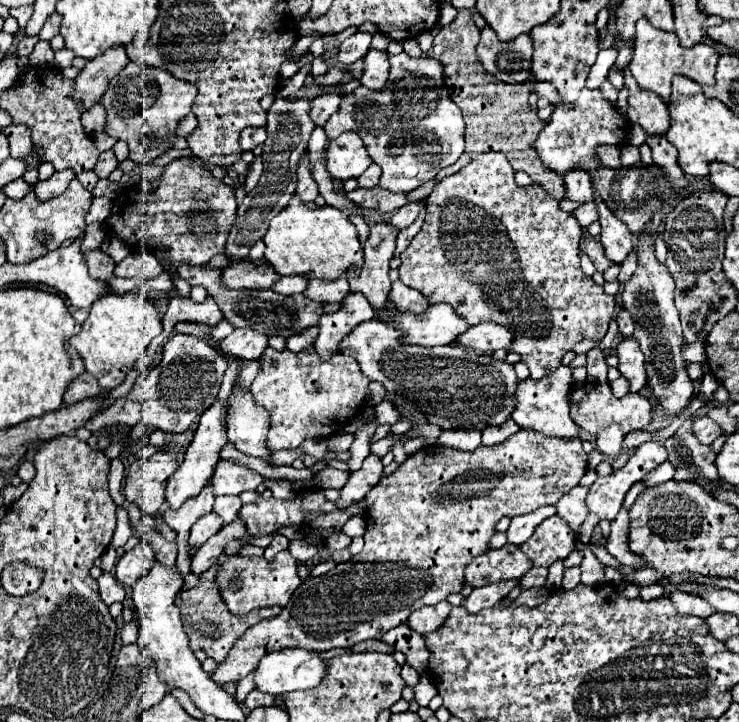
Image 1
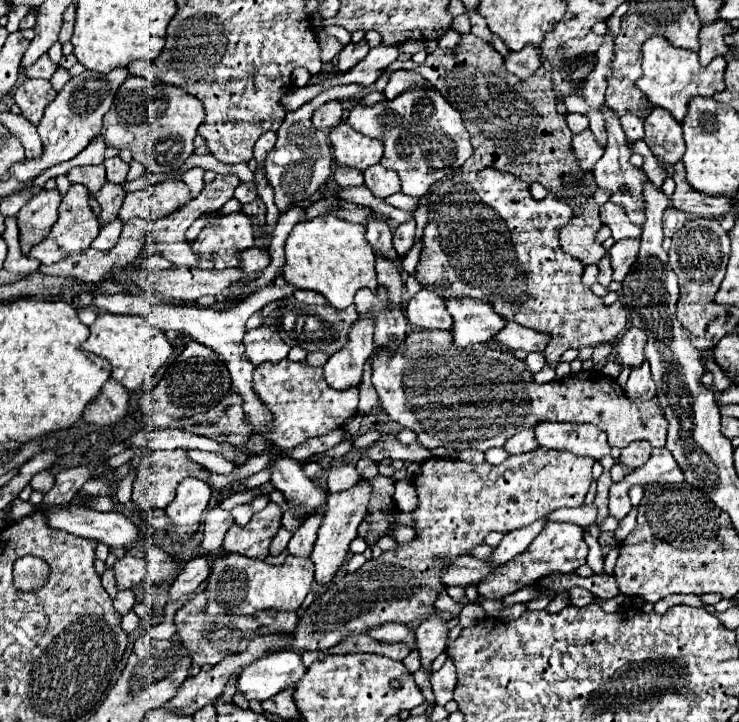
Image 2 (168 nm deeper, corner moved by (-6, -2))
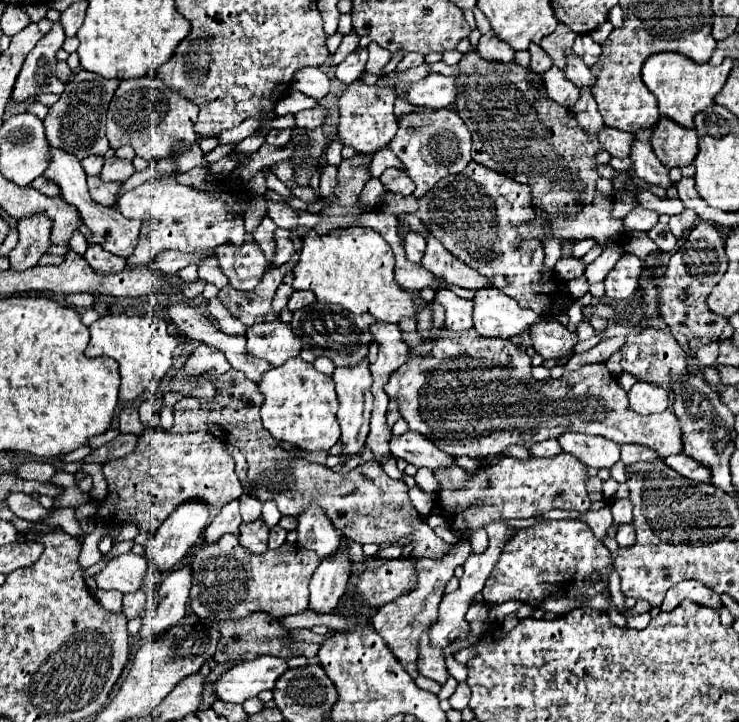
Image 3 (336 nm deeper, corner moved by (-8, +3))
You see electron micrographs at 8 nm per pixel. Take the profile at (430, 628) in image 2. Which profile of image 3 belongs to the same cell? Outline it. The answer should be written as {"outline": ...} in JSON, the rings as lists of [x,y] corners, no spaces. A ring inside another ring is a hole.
{"outline":[[[424,633],[418,643],[418,671],[420,671],[420,675],[430,677],[430,679],[438,681],[440,685],[444,685],[448,679],[448,671],[444,665],[444,653],[440,647],[430,643],[428,633]]]}

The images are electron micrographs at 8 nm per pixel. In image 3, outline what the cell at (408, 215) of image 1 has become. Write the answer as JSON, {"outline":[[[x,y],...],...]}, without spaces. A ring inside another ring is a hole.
{"outline":[[[408,229],[408,231],[402,235],[402,241],[404,241],[404,251],[406,251],[408,261],[420,263],[422,255],[424,255],[424,247],[426,247],[424,237],[422,237],[418,231]]]}

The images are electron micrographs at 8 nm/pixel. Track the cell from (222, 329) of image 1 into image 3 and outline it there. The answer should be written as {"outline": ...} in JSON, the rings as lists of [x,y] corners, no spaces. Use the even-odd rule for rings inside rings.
{"outline":[[[288,273],[284,279],[282,279],[282,283],[280,283],[280,287],[278,287],[278,291],[276,291],[276,295],[274,295],[274,299],[272,299],[272,309],[276,311],[276,315],[286,307],[286,303],[288,303],[288,299],[290,299],[290,295],[292,295],[292,275]]]}

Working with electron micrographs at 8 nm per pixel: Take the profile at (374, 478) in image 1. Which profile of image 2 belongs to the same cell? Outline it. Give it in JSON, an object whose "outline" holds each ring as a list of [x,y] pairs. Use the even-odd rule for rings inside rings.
{"outline":[[[362,480],[360,484],[354,484],[352,488],[348,488],[344,492],[328,496],[326,514],[324,514],[322,524],[320,524],[318,538],[314,542],[314,550],[310,556],[314,566],[316,566],[316,578],[314,580],[318,584],[328,584],[336,576],[340,566],[346,562],[346,554],[350,552],[350,542],[358,536],[358,526],[360,526],[362,518],[366,516],[368,500],[370,500],[370,486],[366,484],[366,480]]]}

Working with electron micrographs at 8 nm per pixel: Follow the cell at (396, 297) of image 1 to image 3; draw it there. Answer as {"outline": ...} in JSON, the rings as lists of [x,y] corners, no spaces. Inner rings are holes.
{"outline":[[[438,289],[432,303],[440,303],[444,307],[444,325],[454,331],[472,327],[472,301],[460,299],[448,289]]]}

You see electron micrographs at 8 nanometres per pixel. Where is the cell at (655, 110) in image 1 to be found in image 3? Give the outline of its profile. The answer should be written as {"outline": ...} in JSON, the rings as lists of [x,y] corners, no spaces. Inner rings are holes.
{"outline":[[[662,117],[656,125],[652,125],[650,143],[656,157],[666,167],[690,165],[698,151],[696,131],[686,129],[668,117]]]}

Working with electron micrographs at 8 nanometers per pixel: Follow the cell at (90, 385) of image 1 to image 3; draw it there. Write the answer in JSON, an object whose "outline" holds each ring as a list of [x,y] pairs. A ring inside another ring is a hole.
{"outline":[[[124,407],[118,415],[118,423],[120,423],[120,433],[134,433],[134,435],[144,433],[144,427],[140,423],[140,413],[134,407]]]}

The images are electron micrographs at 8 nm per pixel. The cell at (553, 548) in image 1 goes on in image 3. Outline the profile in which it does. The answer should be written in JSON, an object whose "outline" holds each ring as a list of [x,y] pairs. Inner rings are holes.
{"outline":[[[542,521],[534,527],[522,529],[520,535],[504,547],[504,555],[486,579],[482,595],[490,603],[518,599],[556,615],[568,613],[576,607],[588,607],[596,613],[604,613],[608,611],[605,593],[609,593],[610,565],[612,553],[596,541],[592,529],[584,521]],[[594,574],[601,579],[592,584],[589,580]]]}

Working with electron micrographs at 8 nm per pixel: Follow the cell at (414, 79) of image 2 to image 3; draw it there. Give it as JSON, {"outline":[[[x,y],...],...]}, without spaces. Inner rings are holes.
{"outline":[[[428,73],[424,79],[408,83],[406,101],[416,107],[432,107],[442,109],[454,105],[456,83],[454,77],[446,77],[440,73]]]}

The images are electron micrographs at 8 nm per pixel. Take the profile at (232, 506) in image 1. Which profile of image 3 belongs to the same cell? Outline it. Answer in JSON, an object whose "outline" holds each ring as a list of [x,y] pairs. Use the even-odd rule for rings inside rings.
{"outline":[[[242,495],[240,499],[240,515],[244,523],[252,523],[252,519],[258,519],[262,515],[262,503],[252,495]]]}

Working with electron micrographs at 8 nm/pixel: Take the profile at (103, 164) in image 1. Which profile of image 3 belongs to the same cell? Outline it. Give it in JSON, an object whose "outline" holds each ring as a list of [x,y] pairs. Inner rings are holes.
{"outline":[[[110,157],[110,159],[106,159],[100,177],[104,181],[120,181],[120,183],[124,183],[126,179],[130,179],[132,173],[134,173],[134,167],[132,167],[130,161],[118,159],[118,157]]]}

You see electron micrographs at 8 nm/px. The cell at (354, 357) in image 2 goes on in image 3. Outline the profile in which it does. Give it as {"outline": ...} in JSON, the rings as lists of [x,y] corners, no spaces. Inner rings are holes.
{"outline":[[[362,359],[358,365],[354,367],[336,367],[332,373],[332,379],[336,383],[336,395],[340,401],[340,409],[338,409],[338,421],[342,427],[342,437],[340,441],[344,443],[342,453],[344,455],[354,455],[360,453],[366,437],[368,437],[368,423],[370,423],[370,413],[372,413],[372,393],[370,393],[370,385],[372,385],[372,375],[368,371],[368,359]]]}

